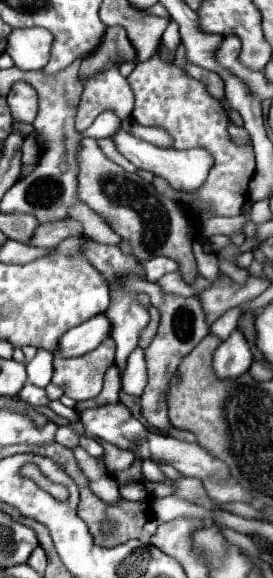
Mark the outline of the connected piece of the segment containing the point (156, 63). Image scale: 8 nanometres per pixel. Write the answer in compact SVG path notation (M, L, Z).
M161 45L157 47L157 55L147 59L145 63L137 63L133 73L129 75L129 85L135 93L135 109L131 113L133 121L143 127L161 127L173 139L173 149L191 149L205 147L213 153L215 165L201 187L201 199L209 203L209 211L205 215L195 215L195 227L201 227L205 219L211 217L235 217L241 213L243 203L247 201L247 187L255 171L255 155L251 147L237 147L227 135L227 115L221 109L219 101L215 101L207 87L189 77L183 69L173 65L161 55Z

